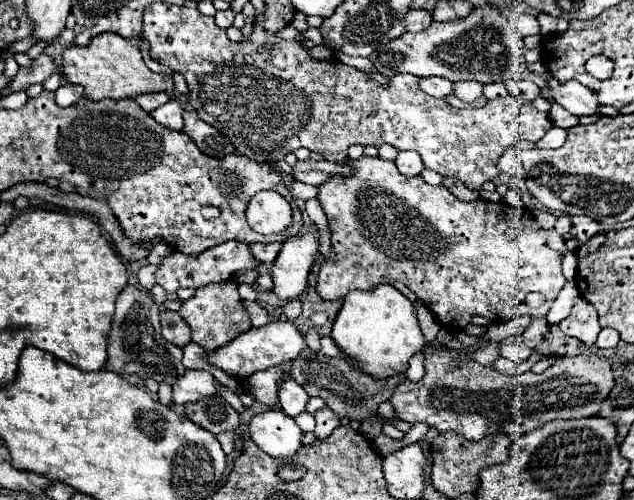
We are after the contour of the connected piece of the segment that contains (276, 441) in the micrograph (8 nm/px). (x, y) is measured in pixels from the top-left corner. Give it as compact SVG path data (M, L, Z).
M267 410L249 422L253 442L273 458L293 460L303 444L303 430L283 410Z

